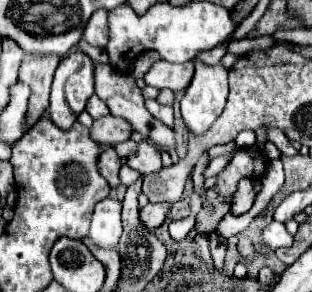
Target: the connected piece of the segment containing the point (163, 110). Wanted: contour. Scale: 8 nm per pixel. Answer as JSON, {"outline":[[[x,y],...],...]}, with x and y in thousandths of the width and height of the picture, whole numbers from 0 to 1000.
{"outline":[[[471,339],[471,346],[465,346],[465,366],[478,373],[478,387],[484,387],[497,408],[510,408],[516,421],[529,421],[535,435],[554,435],[554,366],[542,366],[542,360],[510,360],[510,353],[490,346],[490,339]]]}

